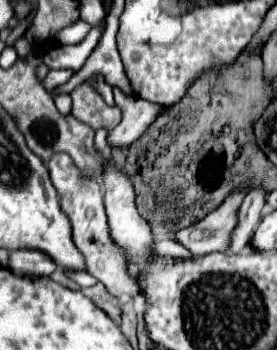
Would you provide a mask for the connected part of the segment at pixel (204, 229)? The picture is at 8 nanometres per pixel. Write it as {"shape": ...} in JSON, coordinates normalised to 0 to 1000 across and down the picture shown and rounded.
{"shape":[[[838,551],[780,603],[751,609],[715,637],[628,666],[628,683],[664,700],[693,729],[744,729],[773,717],[816,717],[830,666],[852,649],[852,603],[881,569],[881,551]]]}

